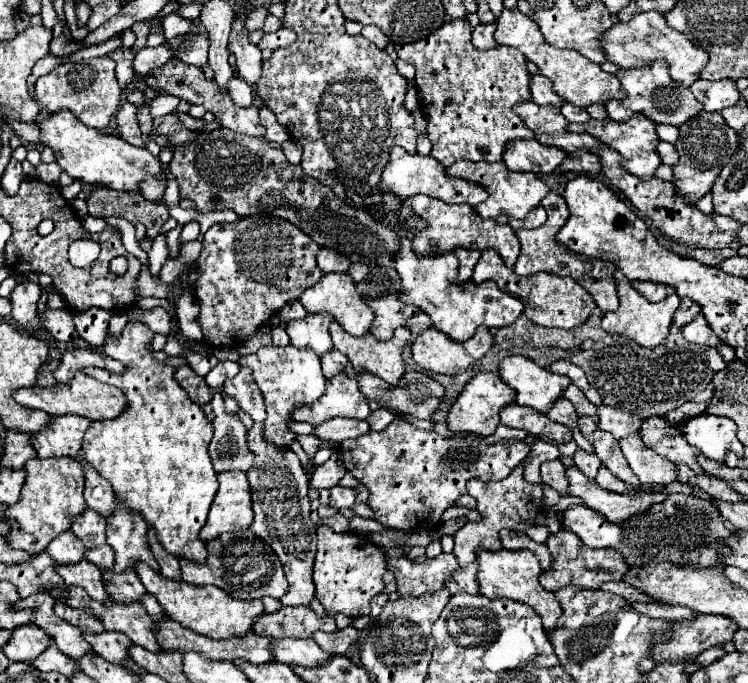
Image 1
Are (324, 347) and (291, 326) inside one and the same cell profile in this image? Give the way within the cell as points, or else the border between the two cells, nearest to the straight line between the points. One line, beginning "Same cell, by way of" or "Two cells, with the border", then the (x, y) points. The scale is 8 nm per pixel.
Same cell, by way of (308, 334)

